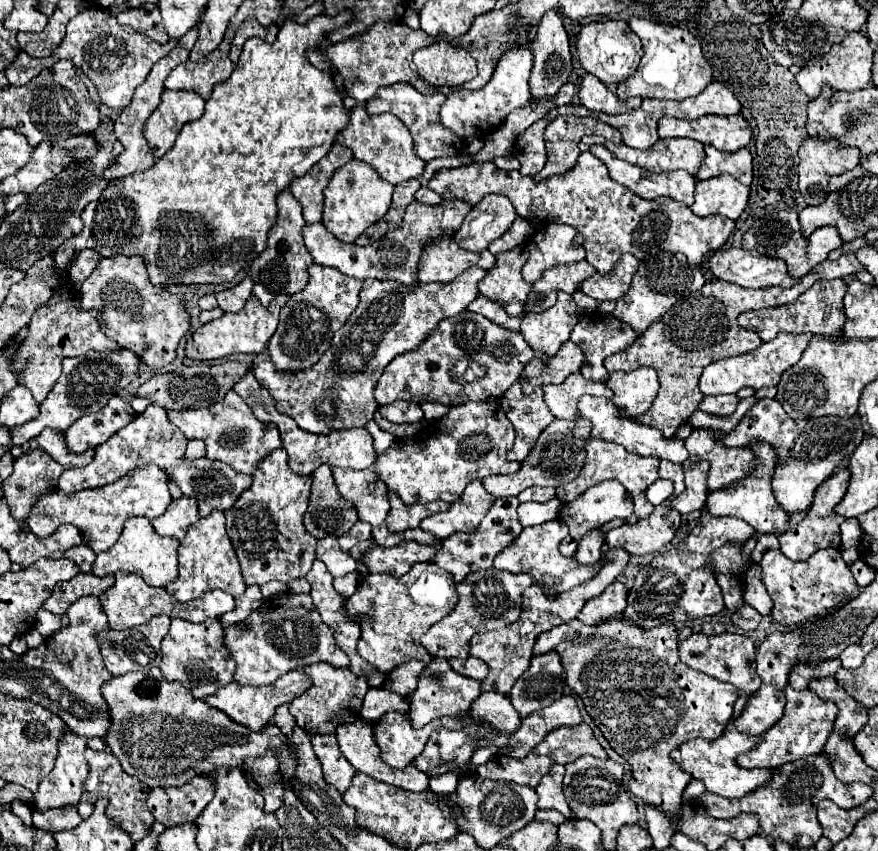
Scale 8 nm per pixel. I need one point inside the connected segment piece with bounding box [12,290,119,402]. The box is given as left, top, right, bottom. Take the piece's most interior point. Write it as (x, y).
(58, 327)

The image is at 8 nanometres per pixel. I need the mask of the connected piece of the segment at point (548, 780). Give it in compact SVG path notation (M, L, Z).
M554 764L550 768L550 772L536 786L538 808L540 810L554 808L554 810L562 812L566 818L572 818L572 810L568 808L568 804L564 800L564 794L562 794L562 778L564 778L564 766Z

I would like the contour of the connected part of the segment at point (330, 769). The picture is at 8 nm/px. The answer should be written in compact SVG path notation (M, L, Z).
M314 734L312 736L312 746L314 746L314 754L322 764L324 770L324 780L332 786L336 786L338 792L346 792L346 788L350 786L356 770L352 768L352 764L348 764L348 760L344 760L340 748L338 748L338 740L336 734Z

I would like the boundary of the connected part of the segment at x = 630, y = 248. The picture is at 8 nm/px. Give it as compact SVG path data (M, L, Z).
M584 152L578 164L566 174L550 176L536 182L532 176L522 176L518 170L500 170L494 162L468 164L452 170L440 170L428 182L428 188L438 192L444 200L466 200L478 204L488 194L504 194L516 208L516 214L540 222L570 224L584 236L586 260L600 272L608 274L618 262L620 254L630 252L638 260L646 260L662 250L680 252L692 264L702 264L710 252L722 248L734 230L734 222L726 216L694 216L692 210L672 198L646 200L614 182L608 168L594 154Z

